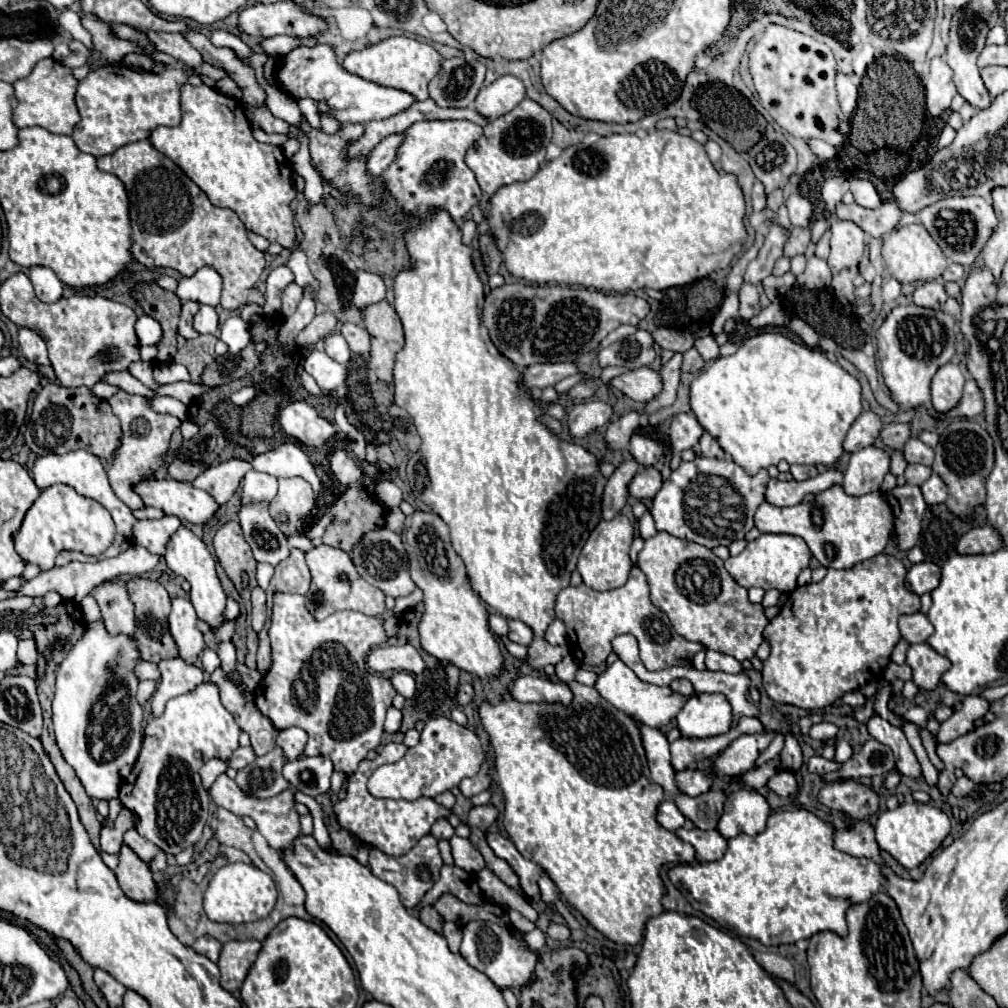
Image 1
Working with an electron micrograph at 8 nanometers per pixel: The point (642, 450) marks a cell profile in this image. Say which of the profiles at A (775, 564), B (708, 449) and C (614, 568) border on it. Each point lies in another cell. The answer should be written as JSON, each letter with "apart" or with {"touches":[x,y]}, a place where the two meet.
{"A":"apart","B":"apart","C":"apart"}

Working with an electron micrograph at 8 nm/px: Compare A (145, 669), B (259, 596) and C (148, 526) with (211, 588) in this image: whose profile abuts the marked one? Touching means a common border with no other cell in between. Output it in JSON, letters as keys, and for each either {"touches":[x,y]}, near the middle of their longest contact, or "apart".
{"A":"apart","B":"apart","C":{"touches":[169,538]}}

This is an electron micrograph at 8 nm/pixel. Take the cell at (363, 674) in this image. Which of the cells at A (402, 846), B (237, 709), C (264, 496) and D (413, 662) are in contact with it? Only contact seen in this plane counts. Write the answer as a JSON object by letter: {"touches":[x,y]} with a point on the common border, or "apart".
{"A":{"touches":[357,767]},"B":{"touches":[264,715]},"C":"apart","D":{"touches":[368,656]}}

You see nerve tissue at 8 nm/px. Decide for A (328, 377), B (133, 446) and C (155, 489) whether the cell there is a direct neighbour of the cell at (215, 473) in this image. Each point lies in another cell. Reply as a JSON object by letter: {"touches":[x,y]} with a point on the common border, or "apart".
{"A":"apart","B":"apart","C":{"touches":[205,492]}}

